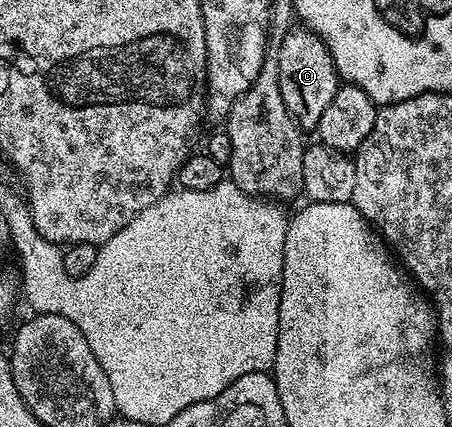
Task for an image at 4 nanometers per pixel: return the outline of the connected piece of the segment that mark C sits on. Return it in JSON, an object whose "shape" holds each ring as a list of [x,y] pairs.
{"shape":[[[303,25],[293,26],[278,40],[280,52],[275,52],[278,61],[278,77],[282,101],[286,101],[286,109],[296,122],[304,129],[315,129],[322,113],[326,113],[326,105],[334,101],[334,93],[338,86],[336,66],[330,57],[330,49],[318,37]]]}

